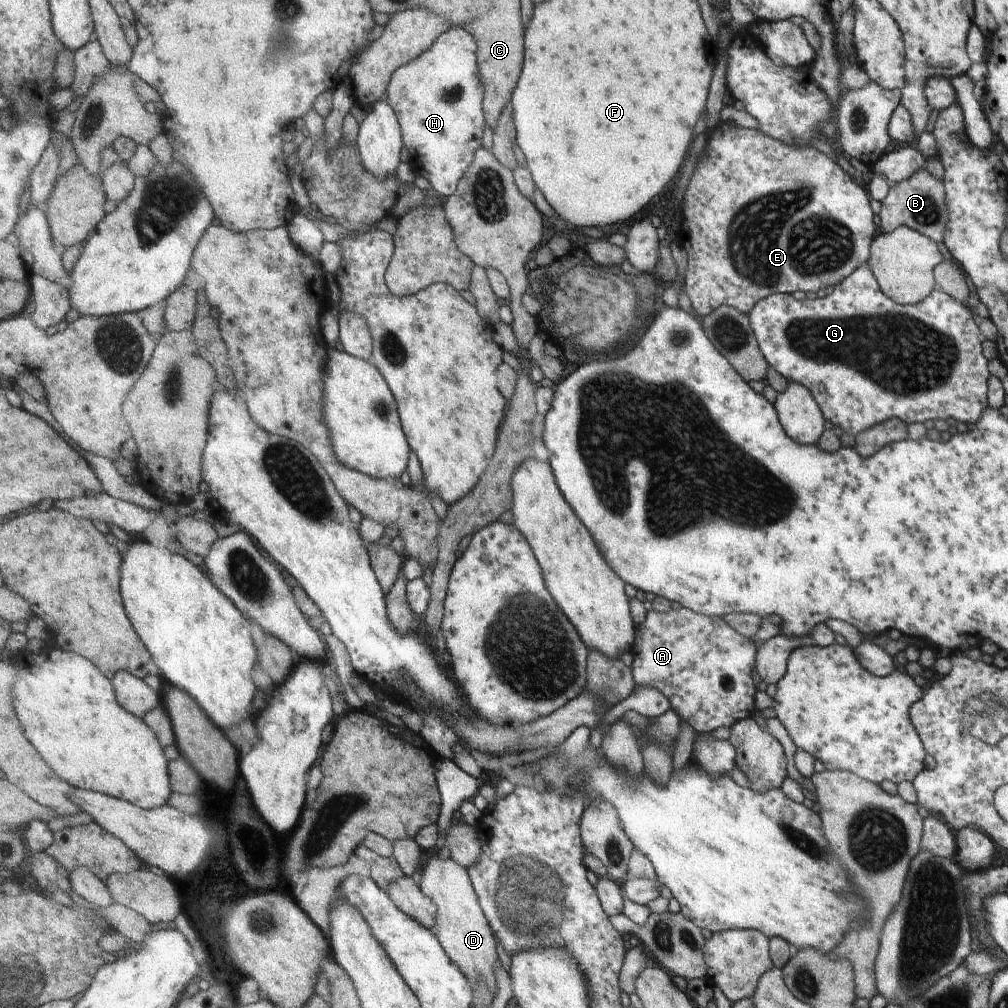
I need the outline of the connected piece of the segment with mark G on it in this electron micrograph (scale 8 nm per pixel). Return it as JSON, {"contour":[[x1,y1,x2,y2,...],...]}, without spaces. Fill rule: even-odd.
{"contour":[[866,264,858,266,845,280,833,287,833,291,823,298,796,300,790,294,772,294,762,298,754,305,754,308,748,312,750,326,754,331,754,337,757,339,758,349,762,357,766,359,769,368,776,370,789,383,797,383,806,388,817,403,820,413,824,420,831,422,832,426,838,426,842,432,847,432,851,436,859,434,862,430,870,426,882,423,887,419,899,419,906,425,911,422,925,422,925,420,955,420,972,425,980,417,982,410,989,407,987,402,987,372,986,360,981,355,981,345,977,336,979,332,977,326,973,323,973,317,969,309,955,302,950,296,947,296,941,289,934,288,921,302,914,305,898,305,890,298,887,298,878,287,875,277,867,268]]}

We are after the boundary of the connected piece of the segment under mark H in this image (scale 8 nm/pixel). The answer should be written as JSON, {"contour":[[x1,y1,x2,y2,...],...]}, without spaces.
{"contour":[[451,27,435,41,435,44,417,60,395,71,389,88,389,104,398,114,403,131,403,140,411,154,411,168,415,176,423,176,432,190,441,198,450,197,458,189,459,181,475,160,475,155,483,146,486,111,486,93,480,73,478,42,465,27]]}

